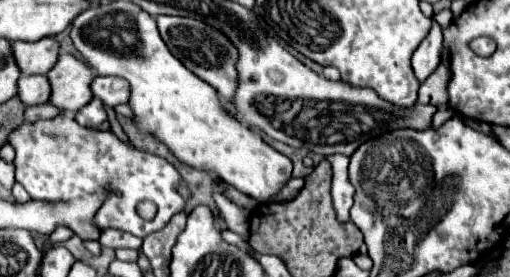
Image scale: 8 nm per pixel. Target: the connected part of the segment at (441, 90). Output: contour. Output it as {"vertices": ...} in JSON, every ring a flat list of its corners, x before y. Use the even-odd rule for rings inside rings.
{"vertices":[[442,56,440,64,438,64,438,70,436,70,434,74,430,74,430,76,422,82,418,102,422,102,422,104,434,104,434,106,448,104,448,92,446,92,448,80,450,80,448,56]]}

